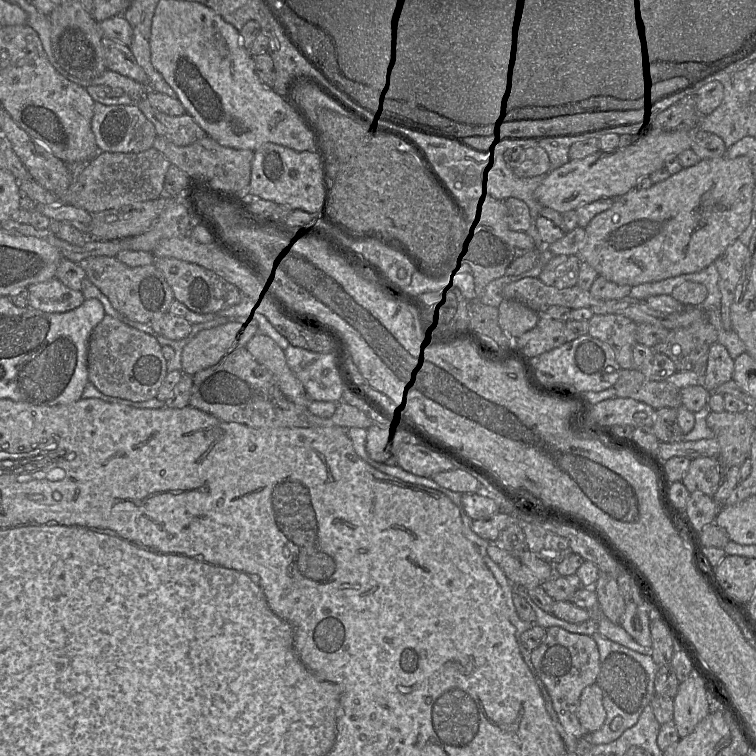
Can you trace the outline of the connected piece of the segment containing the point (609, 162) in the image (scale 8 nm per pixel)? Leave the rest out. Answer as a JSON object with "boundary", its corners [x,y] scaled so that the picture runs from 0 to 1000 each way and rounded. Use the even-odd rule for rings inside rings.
{"boundary":[[[919,172],[851,175],[841,187],[808,201],[790,200],[774,209],[753,212],[722,230],[706,254],[708,265],[741,283],[796,262],[815,263],[843,247],[847,237],[876,224],[881,214],[913,197]]]}

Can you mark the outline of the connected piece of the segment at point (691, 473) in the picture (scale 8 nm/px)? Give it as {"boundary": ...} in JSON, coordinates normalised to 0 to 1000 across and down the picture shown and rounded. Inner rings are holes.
{"boundary":[[[923,604],[914,608],[902,634],[911,652],[926,649],[943,657],[954,639],[955,616],[947,606]]]}

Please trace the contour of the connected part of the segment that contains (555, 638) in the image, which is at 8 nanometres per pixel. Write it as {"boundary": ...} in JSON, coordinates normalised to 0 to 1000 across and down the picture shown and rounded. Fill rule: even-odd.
{"boundary":[[[737,828],[724,831],[714,854],[702,861],[704,878],[729,922],[741,956],[761,976],[776,972],[766,955],[763,939],[771,911],[788,903],[792,872],[790,851],[782,841],[755,837]]]}

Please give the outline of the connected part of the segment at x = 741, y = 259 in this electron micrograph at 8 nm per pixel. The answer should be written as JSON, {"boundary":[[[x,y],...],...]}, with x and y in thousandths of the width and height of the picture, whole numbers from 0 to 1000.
{"boundary":[[[974,316],[944,347],[951,362],[954,425],[956,434],[962,438],[970,437],[966,423],[966,405],[971,397],[972,382],[980,368],[988,337],[989,327]]]}

